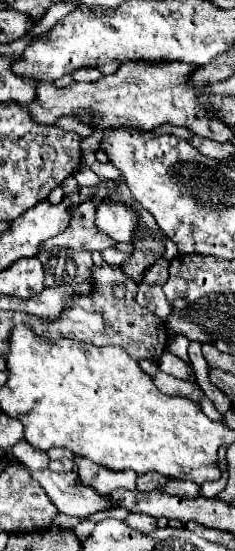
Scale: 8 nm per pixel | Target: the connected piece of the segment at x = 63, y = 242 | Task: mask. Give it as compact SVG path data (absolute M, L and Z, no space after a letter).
M82 202L74 208L70 208L70 224L64 232L58 236L46 240L40 244L40 250L52 250L52 248L72 248L72 250L106 250L114 242L108 236L102 236L94 228L94 202Z

